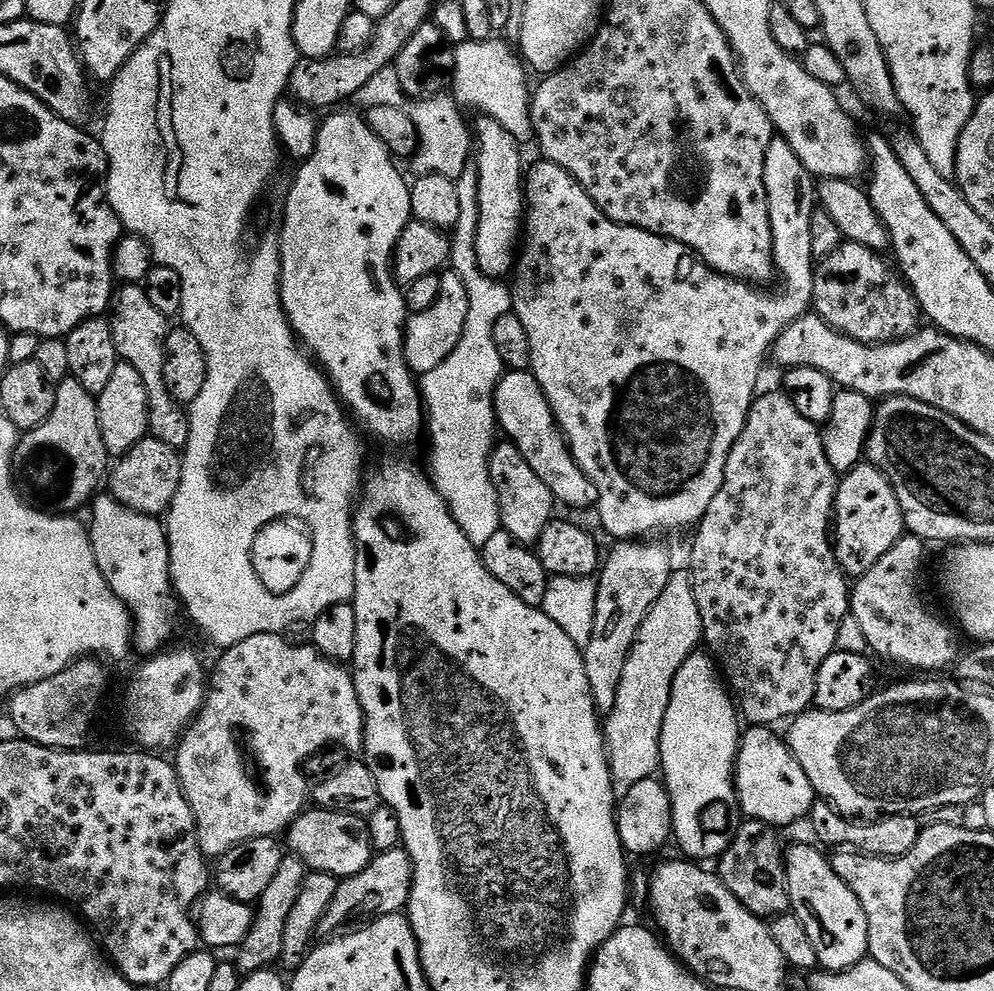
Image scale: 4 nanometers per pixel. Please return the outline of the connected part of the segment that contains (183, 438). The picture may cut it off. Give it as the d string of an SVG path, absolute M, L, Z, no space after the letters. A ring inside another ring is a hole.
M129 283L113 295L110 323L114 334L116 355L134 370L138 370L148 395L148 431L151 439L166 442L166 446L183 450L190 438L187 411L166 390L166 338L170 331L169 317L163 316L148 297L147 287Z

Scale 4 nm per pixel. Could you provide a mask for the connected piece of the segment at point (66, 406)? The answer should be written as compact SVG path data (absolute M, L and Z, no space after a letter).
M71 378L55 385L55 390L56 401L50 418L46 418L46 422L42 422L42 426L38 426L33 432L25 432L17 439L16 452L12 455L12 470L19 487L37 505L53 514L76 514L84 503L85 507L101 491L100 483L103 480L105 483L106 473L110 468L110 457L106 442L102 442L102 430L98 426L96 397Z

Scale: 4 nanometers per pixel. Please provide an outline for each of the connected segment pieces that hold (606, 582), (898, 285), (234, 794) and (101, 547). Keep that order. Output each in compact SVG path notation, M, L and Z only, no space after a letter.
M625 540L613 543L612 553L605 555L602 567L595 581L596 613L594 614L593 633L583 646L586 678L590 681L590 694L594 698L597 713L607 714L614 710L614 701L618 698L618 682L622 682L622 670L626 670L626 658L630 658L630 650L638 638L638 630L646 618L646 614L658 602L662 590L666 590L666 582L672 577L674 565L672 556L660 544L639 540Z
M851 242L841 243L840 248L826 260L819 261L815 269L812 308L815 315L824 319L834 330L846 334L863 344L888 344L912 335L922 324L920 304L912 289L895 271L888 269L879 251Z
M274 632L254 634L254 638L246 638L246 642L238 642L233 648L223 649L219 653L220 661L217 662L213 672L211 669L210 679L206 684L204 705L200 707L200 713L196 715L196 719L188 725L175 749L177 752L174 767L180 779L186 802L190 802L190 810L194 814L196 823L196 837L205 857L219 858L234 846L254 838L279 837L288 825L294 823L297 816L305 811L307 804L304 803L309 803L310 800L310 783L308 784L303 770L300 769L304 760L310 759L315 752L322 751L327 744L337 744L338 747L345 748L348 752L356 753L359 753L364 747L364 711L358 702L358 690L352 681L351 671L343 663L323 656L317 648L312 647L311 643L291 644L290 641L284 639L288 638Z
M100 494L91 501L90 539L92 559L104 575L109 592L128 608L134 625L134 648L155 654L173 643L176 623L182 620L182 606L172 590L170 550L165 525L155 516L122 506L111 494Z

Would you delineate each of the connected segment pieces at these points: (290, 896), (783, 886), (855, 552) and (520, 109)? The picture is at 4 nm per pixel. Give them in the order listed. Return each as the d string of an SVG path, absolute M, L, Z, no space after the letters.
M285 854L282 863L278 865L278 871L270 882L270 887L262 893L262 898L254 905L254 915L250 932L246 934L244 941L240 943L238 955L234 960L241 973L257 972L263 968L272 968L279 961L282 954L282 937L286 934L286 918L302 892L302 882L308 877L309 869L304 860L291 854Z
M745 819L732 836L730 846L719 857L718 875L720 881L750 910L761 918L783 916L789 911L788 883L784 869L785 849L780 848L781 833L773 825L760 820Z
M861 462L843 473L836 490L834 509L834 547L836 561L849 578L862 574L893 548L905 535L904 515L894 494L888 475L875 464Z
M493 38L483 41L464 41L454 50L455 69L450 85L456 103L498 122L518 142L533 137L531 89L526 80L527 69L519 55L502 41Z

